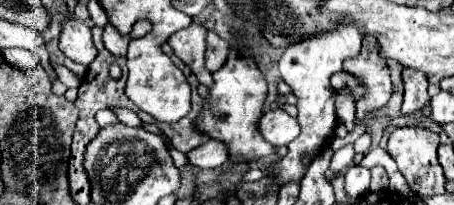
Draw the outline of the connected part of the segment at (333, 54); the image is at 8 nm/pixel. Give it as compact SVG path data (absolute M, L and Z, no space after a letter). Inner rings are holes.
M340 23L336 31L324 33L322 37L306 39L284 51L284 55L280 59L280 73L282 73L282 79L286 81L286 85L290 85L292 95L298 101L296 109L298 109L298 123L300 123L302 131L294 141L290 141L288 153L282 159L272 161L268 165L266 175L272 179L274 187L282 187L292 181L300 183L308 169L308 165L304 163L304 157L306 155L314 157L324 147L324 143L328 143L334 137L334 129L338 125L338 113L336 113L338 91L332 87L330 77L334 73L342 71L344 61L356 57L360 49L362 49L360 33L354 27Z

